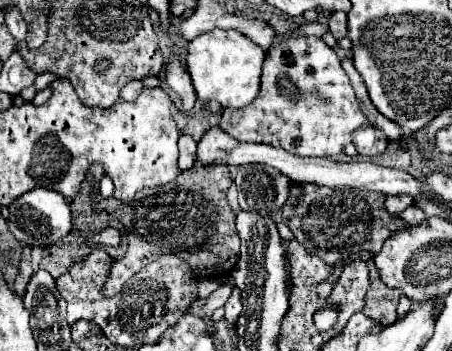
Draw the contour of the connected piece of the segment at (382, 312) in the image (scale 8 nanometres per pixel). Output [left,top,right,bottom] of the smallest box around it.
[360,251,400,325]

